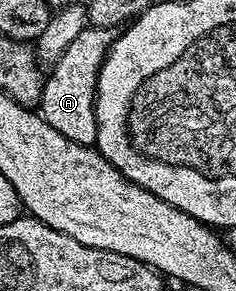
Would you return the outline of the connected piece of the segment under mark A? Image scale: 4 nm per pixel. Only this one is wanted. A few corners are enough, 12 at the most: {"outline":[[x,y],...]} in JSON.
{"outline":[[91,26],[49,67],[37,104],[60,136],[94,146],[113,26]]}

